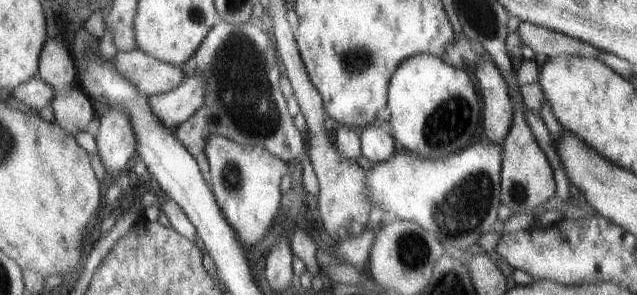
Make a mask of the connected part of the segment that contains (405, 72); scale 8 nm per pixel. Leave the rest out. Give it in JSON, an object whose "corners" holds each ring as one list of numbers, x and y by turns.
{"corners":[[428,53,400,64,389,88,389,108,393,135,408,150,432,160,444,160,446,154,470,147,482,122,482,100,474,78]]}

